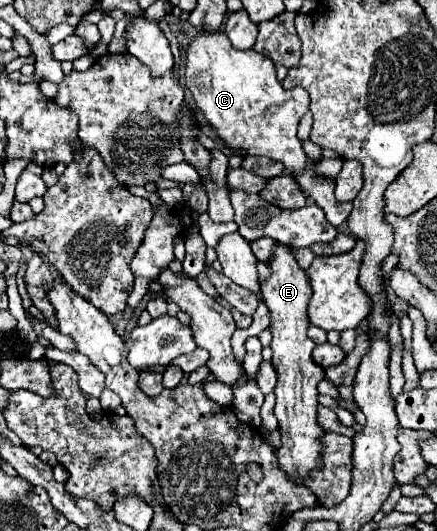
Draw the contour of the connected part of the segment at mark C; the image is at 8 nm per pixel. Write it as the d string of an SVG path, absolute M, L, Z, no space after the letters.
M201 32L187 50L185 84L197 108L233 152L277 160L289 174L307 168L309 158L297 138L297 126L309 110L309 94L299 86L285 90L269 58L255 50L235 50L223 32Z

